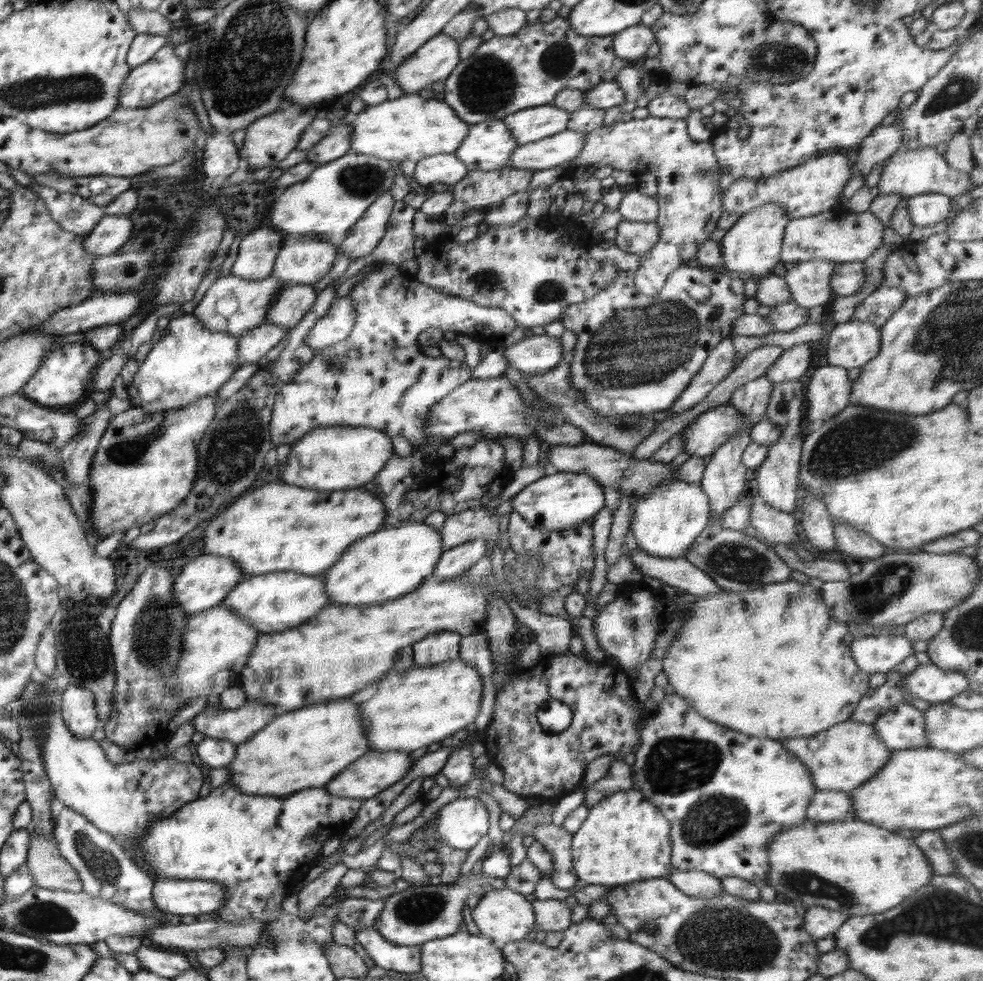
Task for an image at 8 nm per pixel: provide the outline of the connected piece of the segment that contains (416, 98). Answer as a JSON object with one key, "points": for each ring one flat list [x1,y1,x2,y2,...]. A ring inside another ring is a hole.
{"points":[[416,93,404,94,393,100,387,98,376,106,367,105,366,110,348,125,352,127,350,151,391,162,412,160,416,163,428,156,456,152,471,126,460,119,444,99,426,99]]}

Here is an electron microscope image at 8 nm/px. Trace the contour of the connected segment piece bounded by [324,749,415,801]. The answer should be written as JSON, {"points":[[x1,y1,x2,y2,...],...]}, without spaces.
{"points":[[370,749,360,759,354,760,352,764,348,764,334,780,330,780,328,784,325,784,324,789,328,793,338,797,361,799,364,801,380,794,380,792,386,790,389,786,396,784,398,780,402,780,414,763,410,759,410,753,408,751,392,749,379,751]]}

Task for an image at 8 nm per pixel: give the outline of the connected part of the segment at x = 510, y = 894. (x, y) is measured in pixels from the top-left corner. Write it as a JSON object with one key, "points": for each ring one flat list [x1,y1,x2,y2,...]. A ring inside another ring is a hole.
{"points":[[511,890,493,891,481,898,472,910,472,918,482,935,496,942,497,948,502,949,506,944,525,939,526,935,536,927,536,914,533,905,525,896]]}

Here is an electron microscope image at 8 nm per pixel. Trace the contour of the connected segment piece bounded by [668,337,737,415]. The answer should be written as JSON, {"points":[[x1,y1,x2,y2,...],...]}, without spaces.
{"points":[[724,338,709,352,703,368,698,371,692,383,681,396,678,396,677,402,674,402,668,411,672,410,673,415,681,414,702,402,716,387,716,384,719,384,734,370,737,365,734,363,734,354,736,351,732,339]]}

